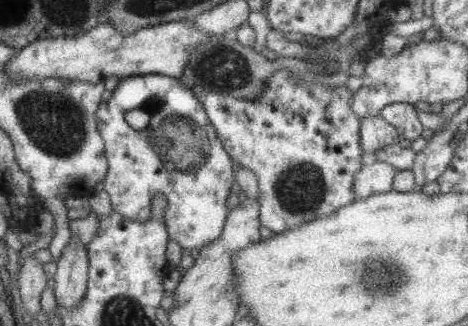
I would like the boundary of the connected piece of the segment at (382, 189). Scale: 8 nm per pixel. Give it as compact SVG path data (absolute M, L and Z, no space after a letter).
M377 162L365 164L353 175L353 194L355 200L377 193L385 193L391 190L391 181L395 175L395 167L389 162Z

